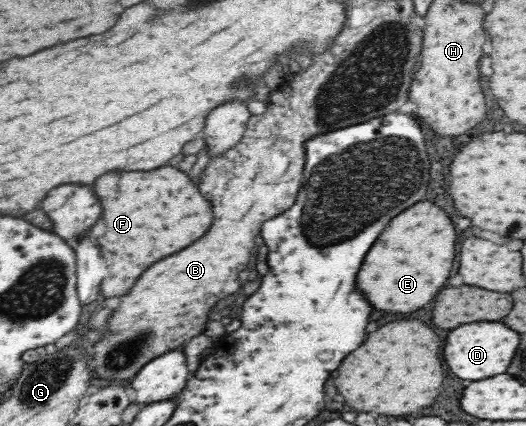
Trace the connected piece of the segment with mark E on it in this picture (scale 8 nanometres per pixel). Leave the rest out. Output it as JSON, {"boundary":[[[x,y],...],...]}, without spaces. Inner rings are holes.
{"boundary":[[[430,199],[418,201],[388,223],[388,229],[364,259],[358,285],[376,309],[392,313],[416,311],[448,283],[456,259],[456,239],[448,213]]]}

